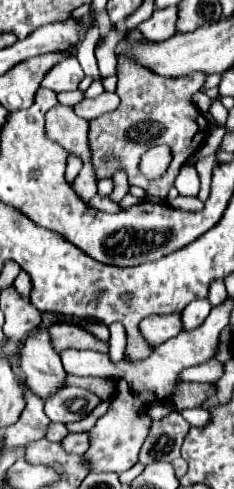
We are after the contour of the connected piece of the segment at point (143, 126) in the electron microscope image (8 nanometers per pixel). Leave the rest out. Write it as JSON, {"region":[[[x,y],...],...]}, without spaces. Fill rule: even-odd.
{"region":[[[120,54],[116,94],[122,102],[118,110],[98,116],[90,122],[92,162],[98,170],[98,178],[112,178],[112,174],[120,166],[128,172],[128,182],[132,186],[144,188],[150,196],[166,198],[182,164],[198,150],[198,142],[202,142],[208,132],[208,120],[190,102],[192,94],[204,86],[204,80],[206,74],[188,74],[186,78],[160,78],[152,70],[144,68],[138,60]],[[158,144],[168,144],[172,148],[174,160],[160,180],[148,180],[140,172],[138,162],[144,150]],[[106,156],[114,156],[114,160],[106,160]]]}

